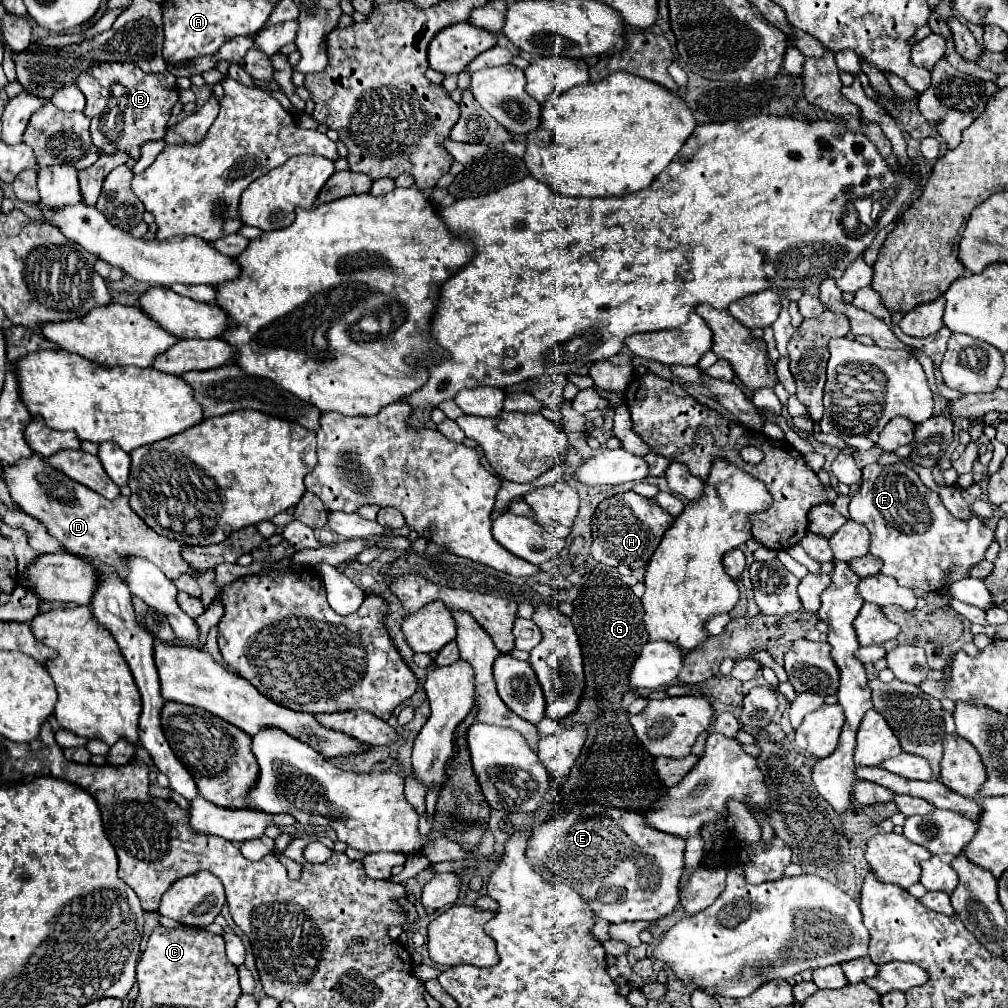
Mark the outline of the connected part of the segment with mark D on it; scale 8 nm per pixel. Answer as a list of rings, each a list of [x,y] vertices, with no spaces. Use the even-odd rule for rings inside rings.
[[[33,452],[31,458],[19,460],[15,468],[3,470],[5,484],[11,492],[15,504],[19,504],[29,516],[41,520],[51,536],[55,536],[67,552],[75,556],[87,556],[93,560],[101,560],[119,572],[125,572],[121,558],[123,556],[143,556],[151,560],[169,580],[179,578],[181,574],[195,576],[197,572],[189,568],[189,564],[181,558],[183,544],[177,540],[163,538],[155,534],[147,524],[131,510],[127,504],[127,496],[117,496],[115,500],[107,500],[91,488],[63,476],[63,472],[51,468],[39,454]]]

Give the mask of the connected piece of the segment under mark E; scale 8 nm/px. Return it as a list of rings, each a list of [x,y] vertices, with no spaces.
[[[563,804],[557,816],[547,818],[535,826],[527,856],[533,860],[535,870],[543,872],[543,878],[551,884],[561,882],[577,890],[587,902],[593,902],[593,910],[599,918],[609,922],[657,922],[671,914],[679,904],[679,878],[683,872],[685,842],[677,836],[667,836],[645,826],[643,816],[629,808],[615,808],[607,804]]]

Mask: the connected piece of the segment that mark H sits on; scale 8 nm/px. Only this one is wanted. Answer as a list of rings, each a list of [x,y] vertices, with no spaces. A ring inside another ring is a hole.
[[[623,492],[615,494],[607,500],[603,500],[591,520],[593,528],[593,544],[591,544],[591,556],[605,564],[605,566],[629,566],[631,570],[635,568],[645,568],[657,550],[657,546],[663,540],[663,534],[667,532],[667,526],[673,524],[673,516],[663,512],[655,500],[643,498],[635,492]]]

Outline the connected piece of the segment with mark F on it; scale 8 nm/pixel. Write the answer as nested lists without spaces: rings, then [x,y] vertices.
[[[869,464],[863,466],[863,482],[849,504],[849,514],[855,522],[861,522],[871,532],[871,546],[869,552],[883,560],[881,572],[893,576],[899,586],[921,590],[921,592],[935,592],[941,588],[941,578],[949,576],[951,582],[967,578],[969,568],[983,560],[985,550],[993,542],[993,530],[981,522],[981,518],[973,516],[967,522],[955,520],[941,502],[941,496],[927,488],[917,472],[909,470],[903,464]]]

